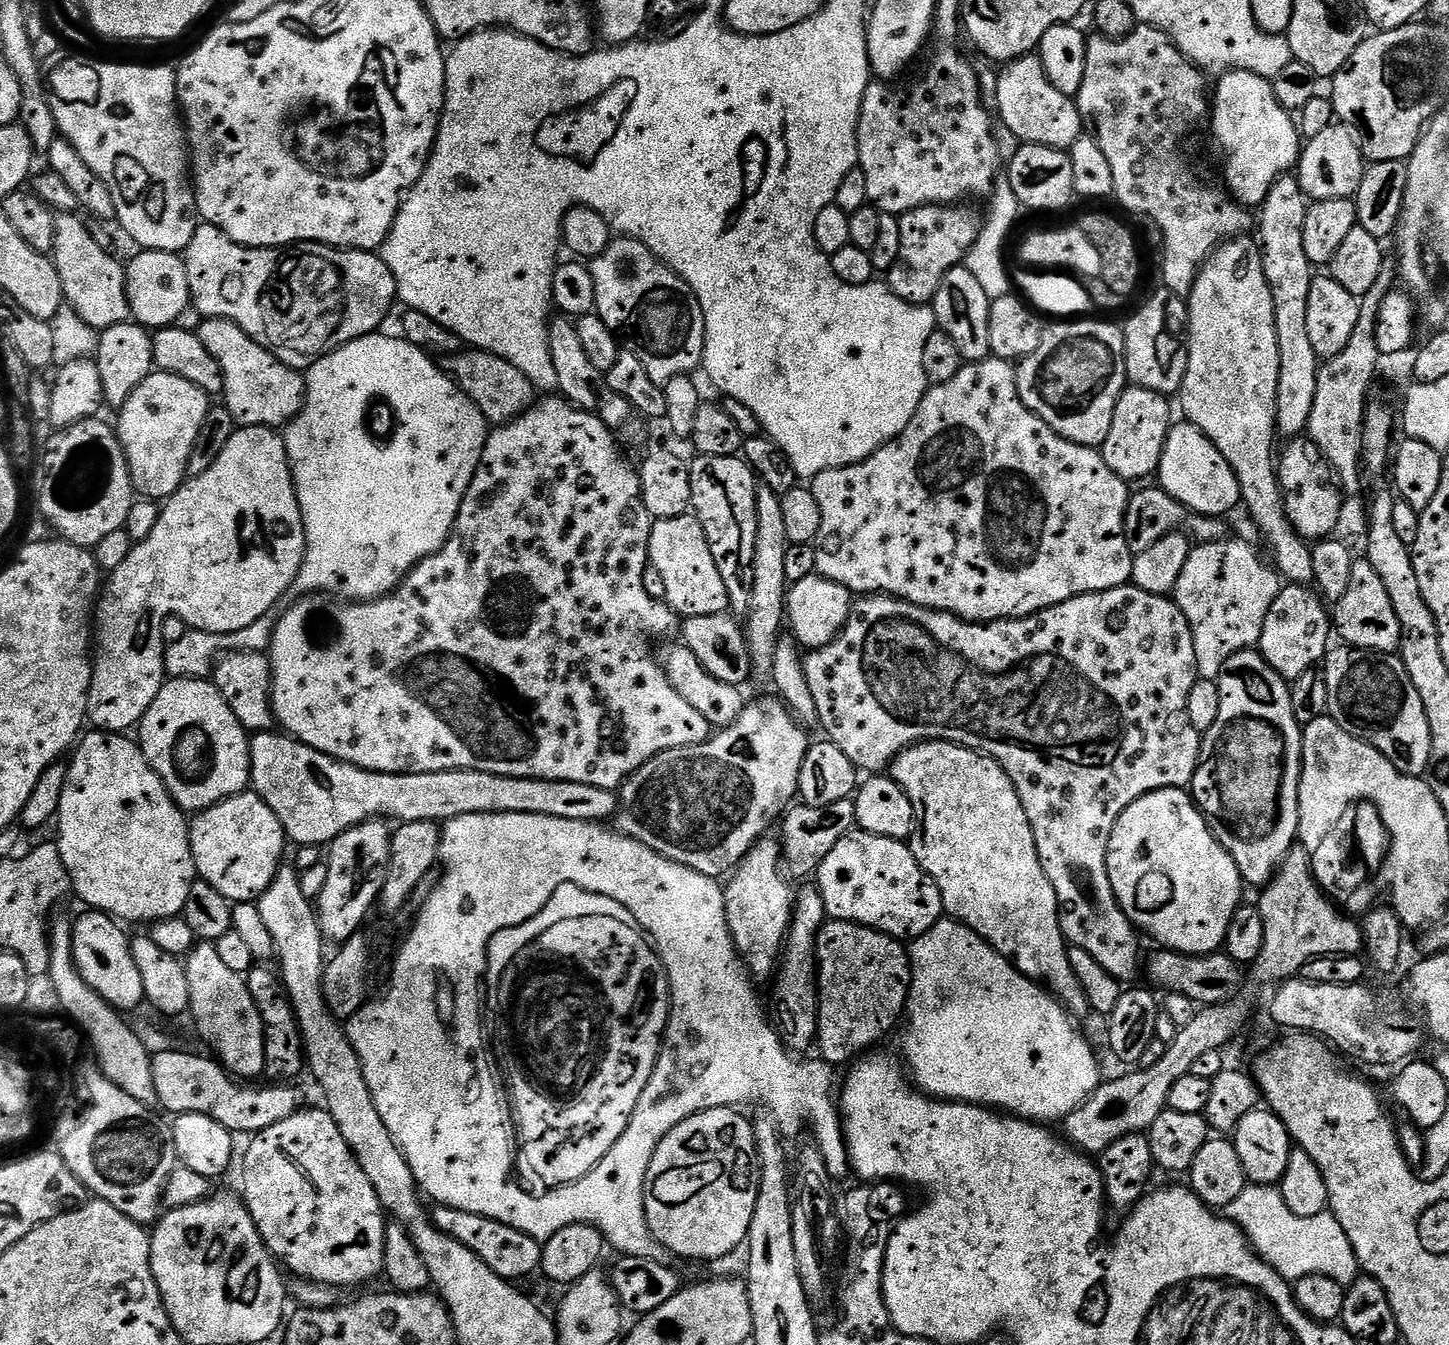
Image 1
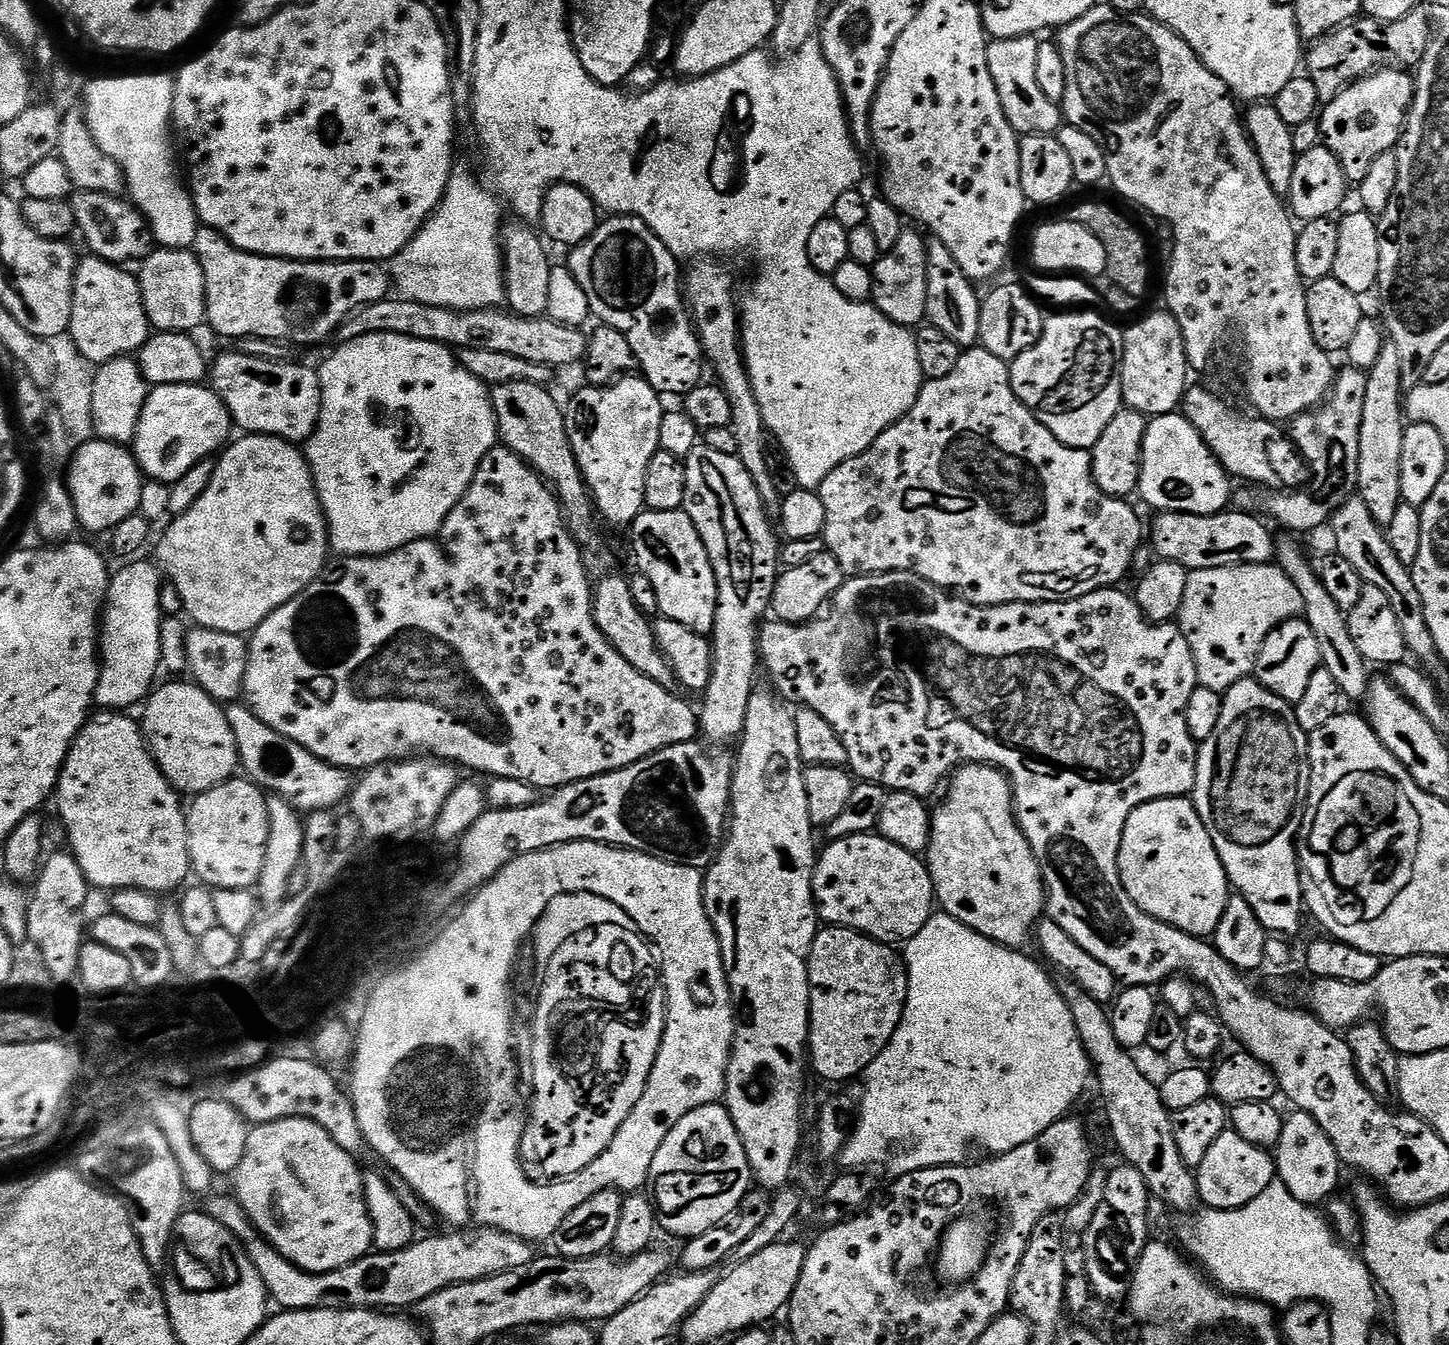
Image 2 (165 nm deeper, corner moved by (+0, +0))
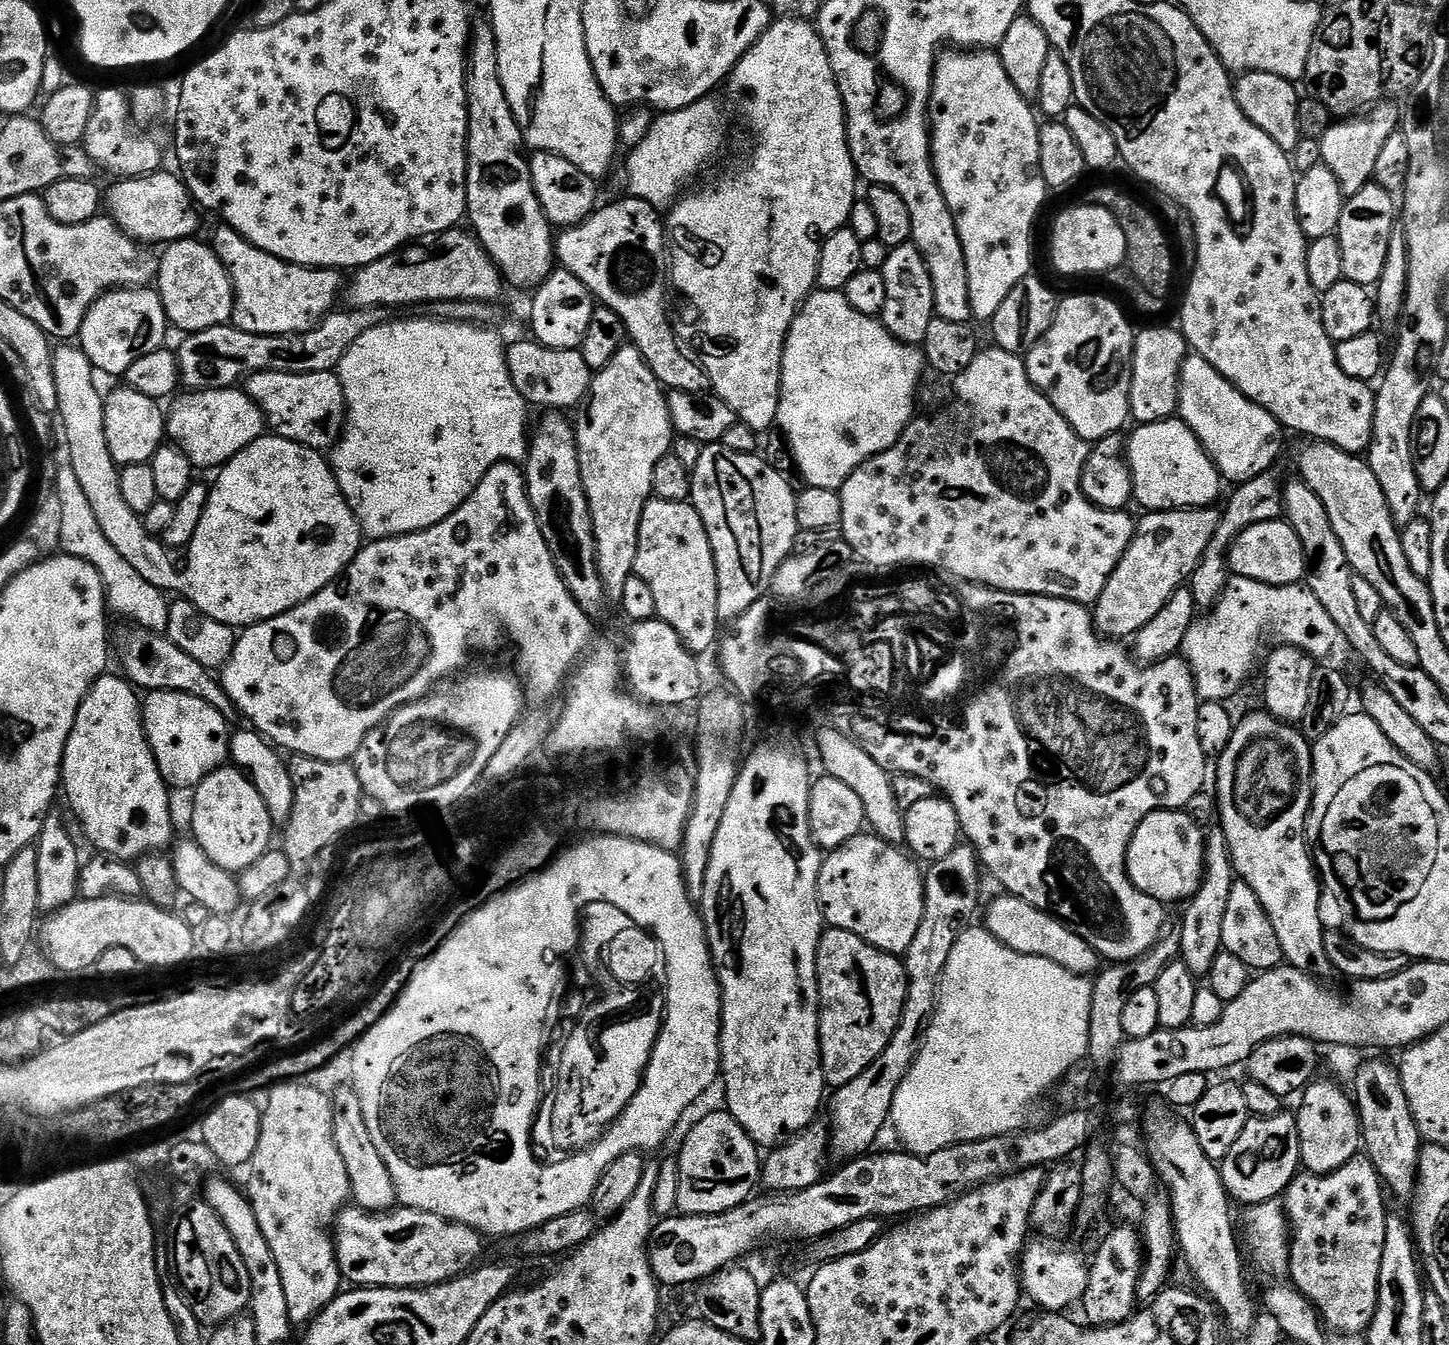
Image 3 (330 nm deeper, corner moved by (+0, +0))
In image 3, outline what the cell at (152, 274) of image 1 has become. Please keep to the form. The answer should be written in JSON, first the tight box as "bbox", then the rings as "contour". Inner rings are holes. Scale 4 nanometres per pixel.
{"bbox":[155,238,232,334],"contour":[[[196,238],[176,240],[169,243],[159,253],[158,267],[156,269],[155,287],[160,294],[160,301],[164,313],[168,315],[169,325],[173,329],[181,328],[181,333],[191,334],[216,328],[220,324],[228,324],[232,319],[232,280],[222,266],[222,262],[207,243],[199,244]]]}

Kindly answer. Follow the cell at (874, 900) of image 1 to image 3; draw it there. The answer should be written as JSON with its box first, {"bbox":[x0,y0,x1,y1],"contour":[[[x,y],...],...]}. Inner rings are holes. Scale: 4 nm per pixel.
{"bbox":[816,834,924,957],"contour":[[[861,834],[850,838],[850,842],[831,849],[823,857],[816,883],[816,897],[828,928],[858,934],[858,938],[862,938],[870,946],[889,952],[891,956],[903,957],[910,942],[914,942],[914,934],[918,934],[918,926],[922,926],[924,878],[921,869],[916,869],[917,861],[900,851],[897,845],[887,844],[881,836],[875,834]]]}

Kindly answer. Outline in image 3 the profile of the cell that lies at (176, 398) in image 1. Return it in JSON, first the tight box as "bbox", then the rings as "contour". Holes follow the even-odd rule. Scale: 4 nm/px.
{"bbox":[166,386,266,469],"contour":[[[233,386],[231,388],[188,390],[183,394],[185,396],[177,395],[171,401],[172,409],[167,409],[166,436],[171,443],[182,450],[182,454],[186,454],[186,458],[190,458],[193,469],[219,469],[232,460],[243,448],[250,446],[260,436],[265,435],[266,421],[262,410],[249,398],[247,391]]]}

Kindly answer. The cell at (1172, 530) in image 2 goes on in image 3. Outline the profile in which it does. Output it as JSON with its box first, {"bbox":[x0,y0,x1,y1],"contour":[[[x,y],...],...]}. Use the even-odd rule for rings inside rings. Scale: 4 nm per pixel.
{"bbox":[1226,518,1308,586],"contour":[[[1281,518],[1258,522],[1242,534],[1228,547],[1226,568],[1233,577],[1241,576],[1270,586],[1290,586],[1301,583],[1308,575],[1308,560],[1302,550],[1302,542],[1288,521]]]}

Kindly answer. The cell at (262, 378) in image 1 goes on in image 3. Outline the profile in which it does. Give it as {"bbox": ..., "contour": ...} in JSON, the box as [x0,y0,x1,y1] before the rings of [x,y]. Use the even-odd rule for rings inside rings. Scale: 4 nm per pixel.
{"bbox":[246,371,348,450],"contour":[[[335,371],[310,374],[254,372],[247,377],[246,391],[262,410],[267,427],[277,436],[307,448],[328,450],[344,432],[348,407],[344,401],[344,387]]]}

